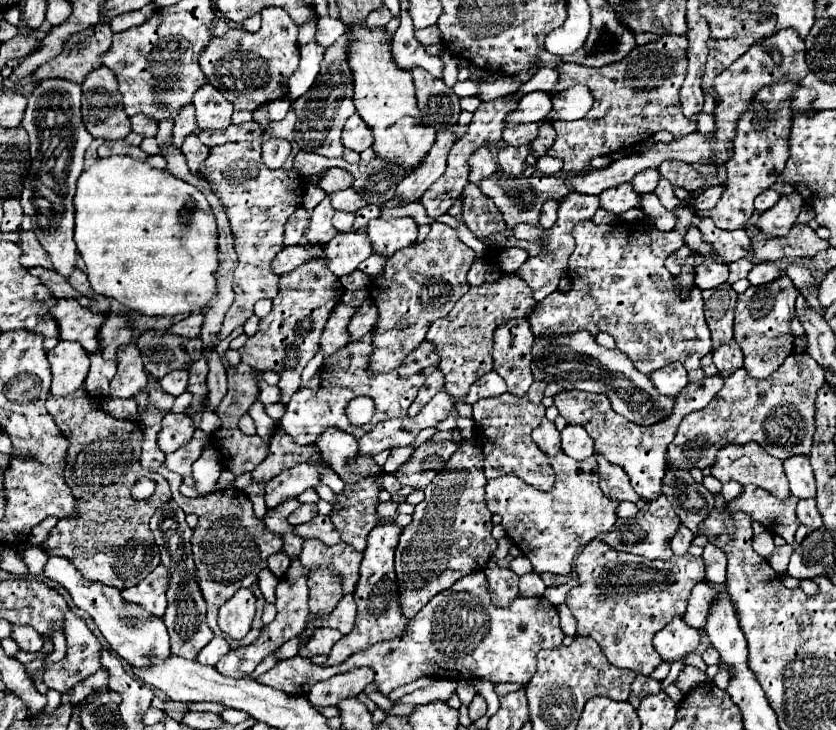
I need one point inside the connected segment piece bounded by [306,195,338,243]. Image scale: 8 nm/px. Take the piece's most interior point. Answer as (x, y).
(321, 228)

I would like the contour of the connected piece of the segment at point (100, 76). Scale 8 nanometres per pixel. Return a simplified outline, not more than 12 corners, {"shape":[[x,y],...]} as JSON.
{"shape":[[100,67],[82,83],[82,109],[122,107],[116,75]]}

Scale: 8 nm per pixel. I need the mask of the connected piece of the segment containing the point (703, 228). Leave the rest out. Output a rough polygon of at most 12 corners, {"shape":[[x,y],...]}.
{"shape":[[698,225],[716,263],[730,265],[750,251],[748,231],[722,231]]}

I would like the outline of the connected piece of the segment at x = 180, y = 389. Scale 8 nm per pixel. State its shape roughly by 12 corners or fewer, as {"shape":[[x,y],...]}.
{"shape":[[172,371],[160,387],[174,397],[188,385],[188,371]]}

